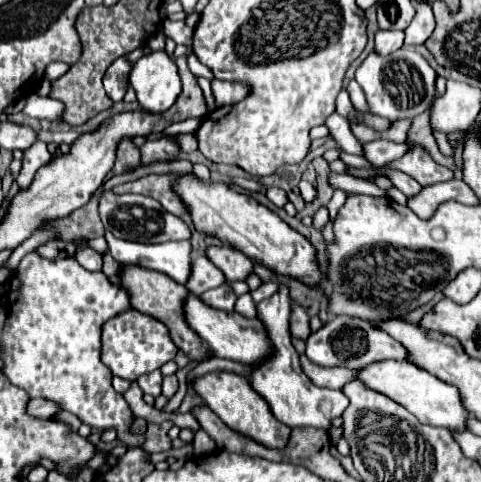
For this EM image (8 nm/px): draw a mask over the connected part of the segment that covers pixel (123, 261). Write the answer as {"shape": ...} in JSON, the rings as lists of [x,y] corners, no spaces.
{"shape":[[[106,232],[112,258],[123,266],[138,265],[167,274],[180,284],[186,284],[191,270],[190,242],[144,244],[112,238]]]}

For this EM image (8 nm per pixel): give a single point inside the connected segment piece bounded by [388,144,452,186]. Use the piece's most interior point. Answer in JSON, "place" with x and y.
{"place":[418,163]}

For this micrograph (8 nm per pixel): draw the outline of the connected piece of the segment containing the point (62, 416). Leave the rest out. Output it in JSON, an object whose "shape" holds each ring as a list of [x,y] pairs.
{"shape":[[[60,410],[60,414],[56,414],[54,418],[56,418],[58,422],[64,422],[70,430],[78,430],[82,424],[76,416],[67,411]]]}

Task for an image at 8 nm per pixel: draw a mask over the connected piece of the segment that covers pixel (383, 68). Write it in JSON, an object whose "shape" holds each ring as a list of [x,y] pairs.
{"shape":[[[400,48],[396,54],[382,58],[378,54],[370,54],[362,66],[356,70],[356,82],[366,94],[366,102],[372,114],[394,120],[414,118],[426,112],[436,94],[436,72],[430,64],[414,50],[414,48]]]}

